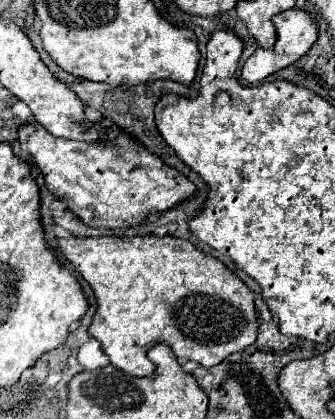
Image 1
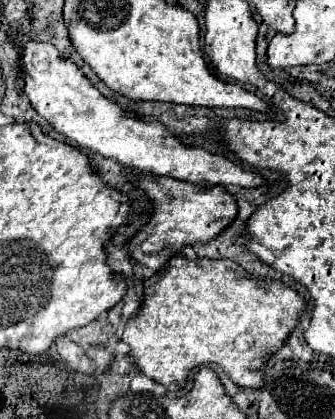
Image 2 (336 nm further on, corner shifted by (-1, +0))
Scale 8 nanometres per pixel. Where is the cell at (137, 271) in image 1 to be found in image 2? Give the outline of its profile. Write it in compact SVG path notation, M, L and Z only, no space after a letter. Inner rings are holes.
M175 256L169 266L159 274L145 280L145 298L137 316L129 318L121 340L131 346L131 356L137 360L137 368L149 378L167 386L169 392L179 392L189 380L189 372L197 366L219 364L227 370L231 380L243 388L263 388L263 368L271 354L283 348L289 334L297 328L301 314L305 312L305 298L285 286L279 280L249 276L239 264L227 259L198 258L187 260Z

